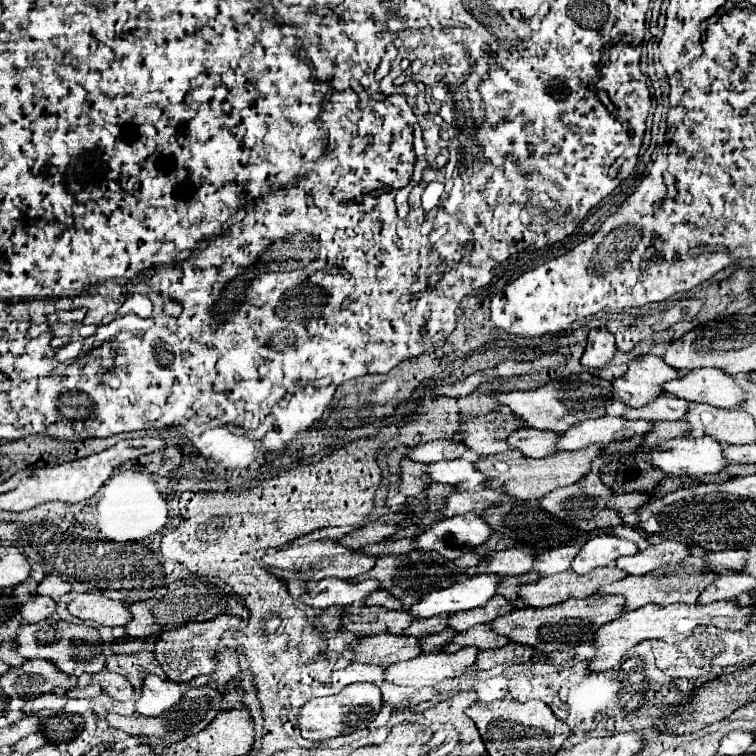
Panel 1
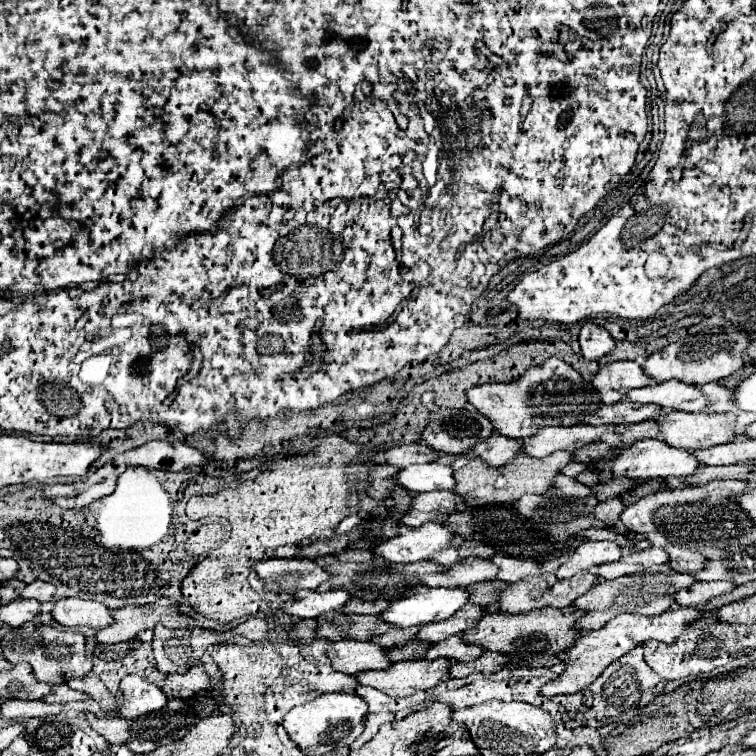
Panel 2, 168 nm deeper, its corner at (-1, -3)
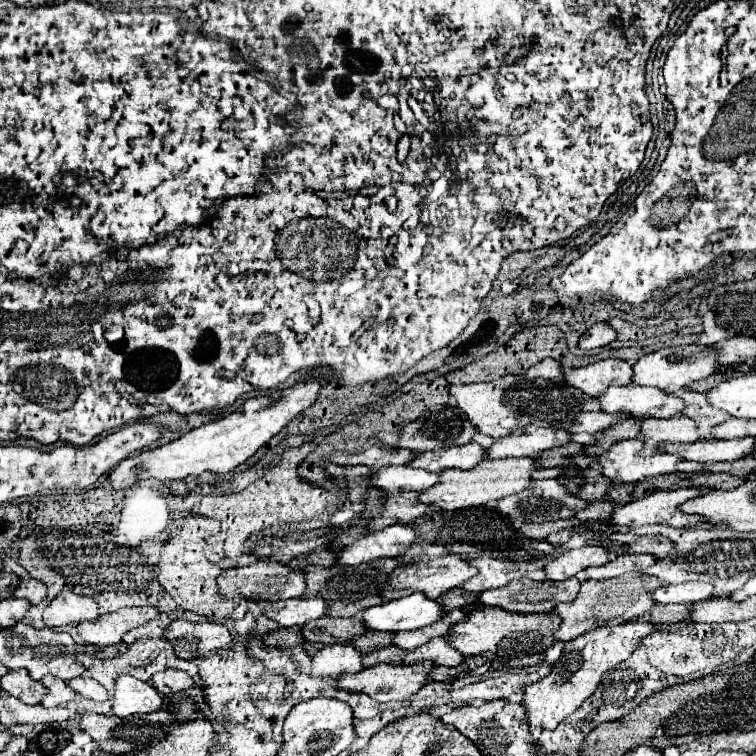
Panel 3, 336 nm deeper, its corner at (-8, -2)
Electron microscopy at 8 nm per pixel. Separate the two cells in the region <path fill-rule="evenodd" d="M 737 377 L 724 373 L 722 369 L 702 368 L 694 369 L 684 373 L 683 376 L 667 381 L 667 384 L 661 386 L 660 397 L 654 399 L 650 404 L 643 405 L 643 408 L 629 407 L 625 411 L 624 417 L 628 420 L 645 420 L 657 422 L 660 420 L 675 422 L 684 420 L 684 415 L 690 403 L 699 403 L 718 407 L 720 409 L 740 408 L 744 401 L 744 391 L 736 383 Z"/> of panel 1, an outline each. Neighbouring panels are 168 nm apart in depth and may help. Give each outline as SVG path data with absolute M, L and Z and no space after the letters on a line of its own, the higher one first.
M694 369L667 381L661 386L661 393L690 403L733 410L740 408L744 401L744 391L736 380L737 377L724 373L722 369Z
M660 394L650 404L643 405L643 408L629 407L624 417L628 420L645 420L657 422L660 420L675 422L684 420L690 402L678 399L667 394Z

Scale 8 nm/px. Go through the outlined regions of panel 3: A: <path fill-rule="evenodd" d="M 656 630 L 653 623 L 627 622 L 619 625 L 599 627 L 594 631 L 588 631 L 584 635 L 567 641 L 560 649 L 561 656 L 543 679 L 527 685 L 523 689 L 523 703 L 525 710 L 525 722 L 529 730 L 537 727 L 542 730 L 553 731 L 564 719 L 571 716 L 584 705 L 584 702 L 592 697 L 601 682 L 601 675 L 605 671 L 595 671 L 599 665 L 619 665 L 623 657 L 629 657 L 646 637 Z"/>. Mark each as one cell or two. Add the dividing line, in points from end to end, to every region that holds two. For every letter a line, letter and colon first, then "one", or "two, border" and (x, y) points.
A: one

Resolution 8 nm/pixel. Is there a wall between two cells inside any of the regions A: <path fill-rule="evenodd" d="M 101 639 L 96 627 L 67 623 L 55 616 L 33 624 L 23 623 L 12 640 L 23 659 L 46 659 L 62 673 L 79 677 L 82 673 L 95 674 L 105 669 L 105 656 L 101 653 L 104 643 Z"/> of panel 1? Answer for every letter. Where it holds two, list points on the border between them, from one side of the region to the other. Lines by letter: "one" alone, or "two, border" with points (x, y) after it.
A: one

